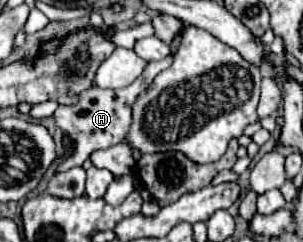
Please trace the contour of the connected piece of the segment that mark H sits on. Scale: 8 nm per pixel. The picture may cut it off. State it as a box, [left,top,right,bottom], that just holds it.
[55,57,171,173]

